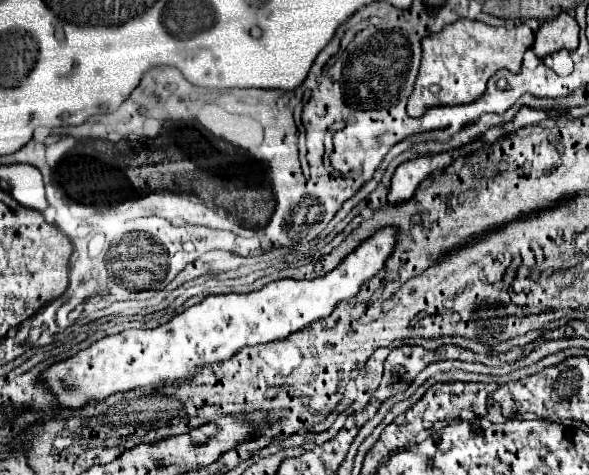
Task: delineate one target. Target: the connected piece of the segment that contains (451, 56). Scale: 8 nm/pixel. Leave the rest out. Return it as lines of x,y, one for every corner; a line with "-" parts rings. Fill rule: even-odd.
457,19
443,31
423,37
423,59
413,93
407,103
411,117
421,117
425,109
435,105
471,103
485,91
489,77
499,69
519,73
523,53
533,45
533,31
521,23
515,27
491,27
481,21

